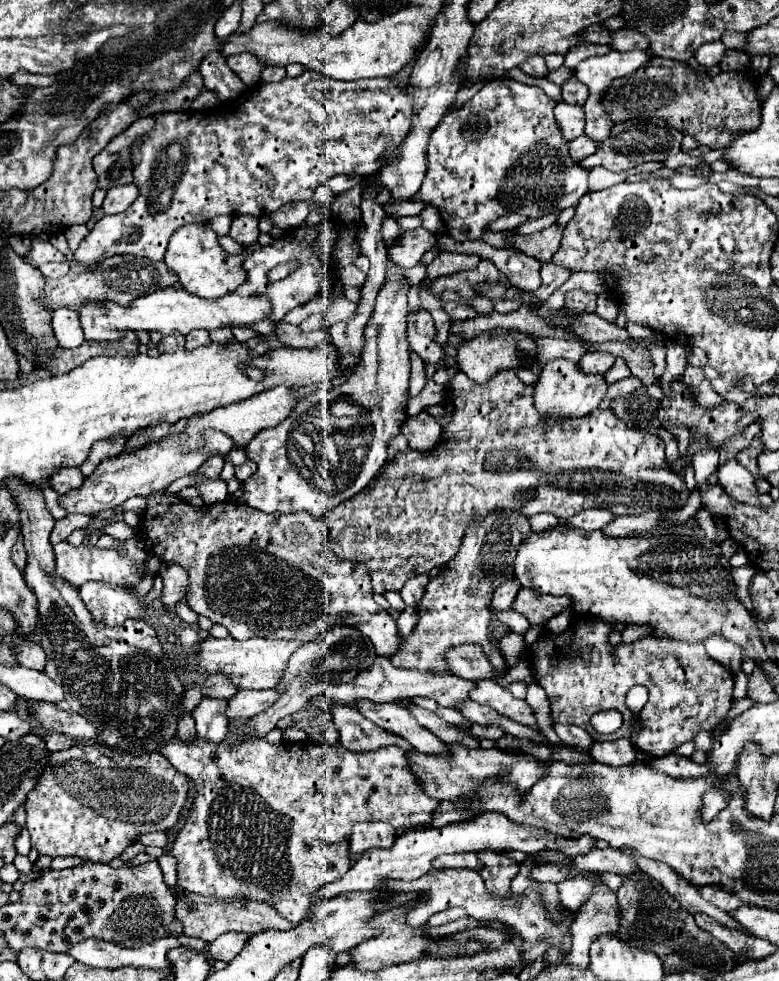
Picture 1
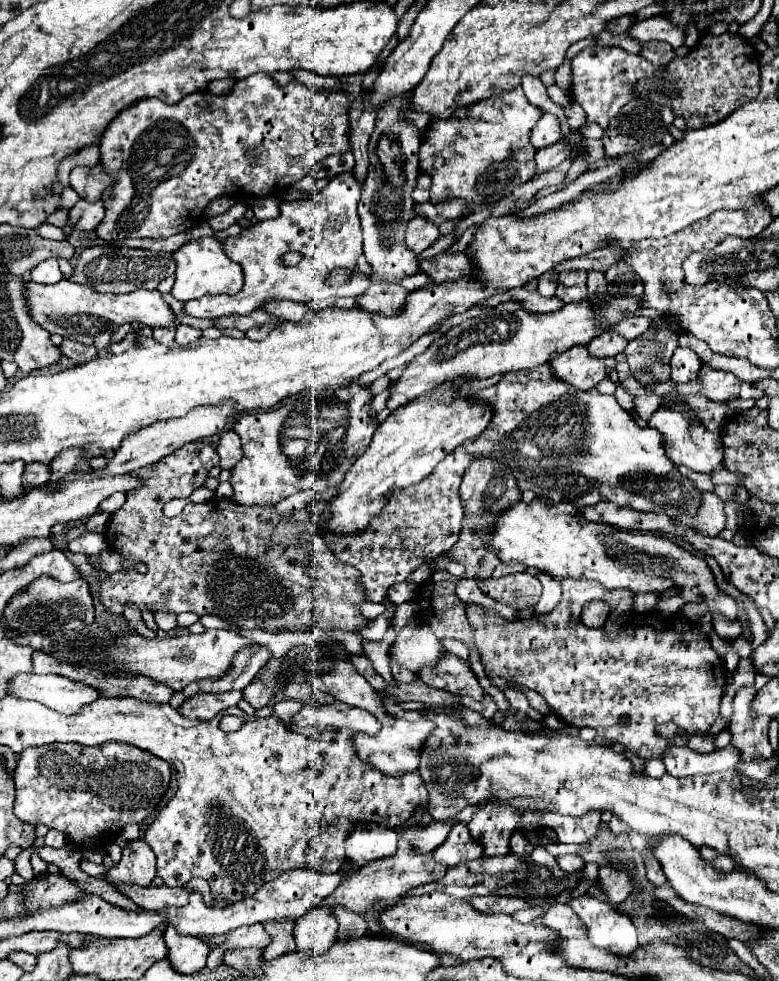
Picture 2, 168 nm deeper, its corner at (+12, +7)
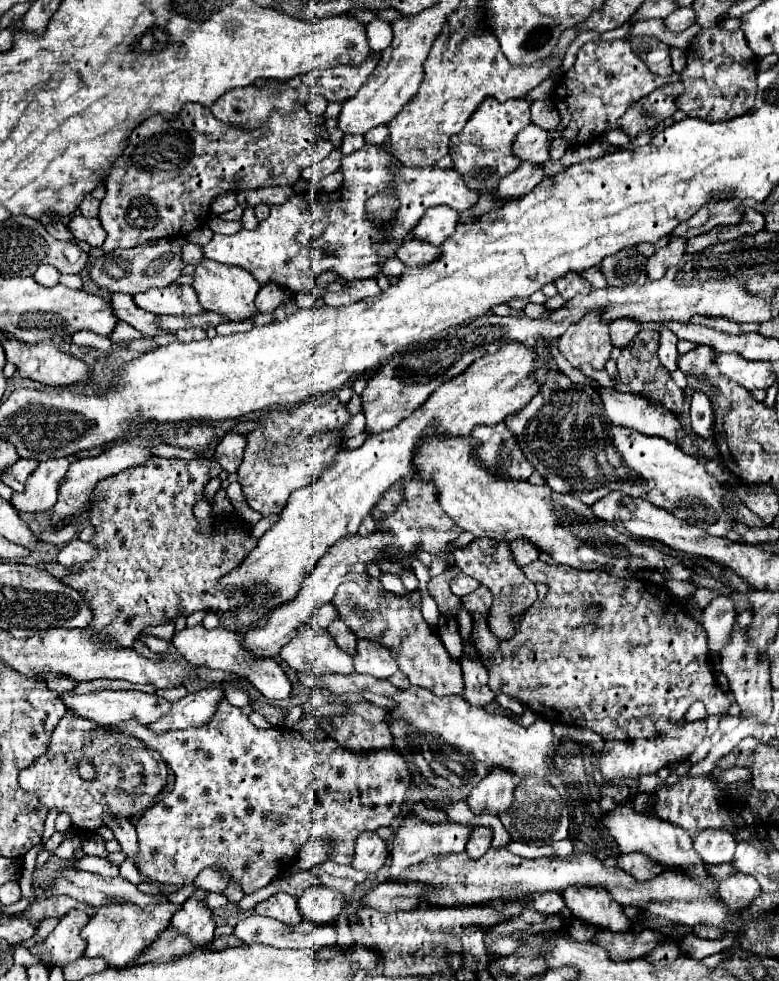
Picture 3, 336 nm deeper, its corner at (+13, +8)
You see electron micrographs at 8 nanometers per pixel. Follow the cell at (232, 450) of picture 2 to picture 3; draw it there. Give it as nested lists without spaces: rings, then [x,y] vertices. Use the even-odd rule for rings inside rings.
[[[228,432],[228,434],[220,440],[220,444],[216,446],[214,460],[222,466],[222,470],[226,470],[228,474],[232,474],[232,472],[238,470],[238,466],[240,466],[240,462],[242,462],[246,444],[248,444],[246,434]]]

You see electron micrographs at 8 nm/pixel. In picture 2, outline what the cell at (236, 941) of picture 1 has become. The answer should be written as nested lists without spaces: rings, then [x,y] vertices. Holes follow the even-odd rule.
[[[255,923],[251,927],[239,927],[235,931],[229,931],[223,939],[223,949],[225,951],[233,951],[233,949],[265,949],[267,947],[267,933],[263,929],[263,925]]]

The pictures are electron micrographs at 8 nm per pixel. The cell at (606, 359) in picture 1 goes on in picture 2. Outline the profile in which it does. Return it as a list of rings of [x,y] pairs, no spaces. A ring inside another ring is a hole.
[[[601,333],[599,337],[595,337],[593,341],[589,341],[587,349],[591,357],[615,357],[617,353],[621,353],[627,347],[629,341],[625,341],[619,333]]]

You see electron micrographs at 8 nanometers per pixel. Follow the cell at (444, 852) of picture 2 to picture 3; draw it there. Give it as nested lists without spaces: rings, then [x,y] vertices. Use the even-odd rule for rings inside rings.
[[[476,826],[466,844],[466,852],[470,854],[470,858],[480,858],[482,854],[488,852],[490,844],[492,844],[492,828]]]

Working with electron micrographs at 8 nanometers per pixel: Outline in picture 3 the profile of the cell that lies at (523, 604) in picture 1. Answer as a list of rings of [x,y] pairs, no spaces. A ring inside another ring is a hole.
[[[476,538],[474,542],[470,542],[464,548],[458,548],[452,552],[454,558],[454,566],[458,566],[464,574],[476,578],[480,584],[486,584],[492,594],[494,594],[494,604],[488,612],[488,630],[498,638],[498,640],[510,640],[524,614],[528,612],[528,608],[534,604],[534,600],[538,598],[536,594],[536,586],[534,582],[530,582],[522,570],[516,566],[514,556],[510,552],[510,546],[506,544],[506,540],[490,540],[490,538]]]

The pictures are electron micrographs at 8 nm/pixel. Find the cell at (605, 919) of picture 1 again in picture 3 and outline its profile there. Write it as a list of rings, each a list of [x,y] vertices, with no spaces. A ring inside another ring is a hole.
[[[636,852],[622,856],[620,862],[618,862],[618,866],[620,866],[624,872],[632,874],[636,880],[652,880],[652,878],[656,878],[656,876],[664,870],[664,868],[658,866],[658,862],[652,860],[650,856],[646,858],[646,854],[636,854]]]

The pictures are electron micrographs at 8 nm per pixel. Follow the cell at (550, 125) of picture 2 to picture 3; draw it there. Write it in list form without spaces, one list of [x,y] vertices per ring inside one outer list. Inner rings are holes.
[[[526,126],[512,142],[512,152],[518,156],[522,162],[532,162],[532,164],[544,164],[550,160],[548,154],[548,132],[542,130],[540,126]]]

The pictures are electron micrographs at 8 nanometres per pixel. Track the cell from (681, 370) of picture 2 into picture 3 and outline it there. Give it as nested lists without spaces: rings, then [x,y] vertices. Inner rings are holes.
[[[662,328],[662,330],[660,330],[660,348],[658,348],[658,358],[660,358],[662,366],[668,368],[670,372],[678,368],[678,366],[676,366],[676,362],[678,362],[676,342],[678,342],[678,338],[676,338],[668,328]]]

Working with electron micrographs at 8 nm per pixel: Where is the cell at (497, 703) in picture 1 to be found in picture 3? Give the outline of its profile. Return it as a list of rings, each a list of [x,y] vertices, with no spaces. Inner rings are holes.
[[[370,578],[368,586],[344,582],[338,586],[338,592],[334,594],[332,606],[336,608],[338,618],[356,634],[356,638],[374,640],[394,650],[398,668],[408,676],[410,684],[422,686],[436,696],[462,694],[460,662],[450,658],[436,630],[422,618],[420,608],[408,602],[408,592],[400,596],[392,592],[382,592],[378,578]]]

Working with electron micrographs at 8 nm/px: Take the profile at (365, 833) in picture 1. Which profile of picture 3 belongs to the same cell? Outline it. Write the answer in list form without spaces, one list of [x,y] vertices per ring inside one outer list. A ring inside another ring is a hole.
[[[362,832],[356,840],[352,866],[366,874],[378,872],[388,858],[386,842],[376,832]]]

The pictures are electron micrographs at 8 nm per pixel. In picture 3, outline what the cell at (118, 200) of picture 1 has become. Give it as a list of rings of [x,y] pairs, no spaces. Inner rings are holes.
[[[72,216],[70,224],[68,224],[70,232],[74,234],[76,240],[84,240],[90,246],[102,246],[106,232],[102,228],[102,224],[96,218],[84,218],[84,216]]]

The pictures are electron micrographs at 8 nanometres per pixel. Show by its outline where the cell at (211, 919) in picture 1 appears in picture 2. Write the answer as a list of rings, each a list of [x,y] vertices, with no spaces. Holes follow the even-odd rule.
[[[131,885],[131,889],[123,889],[123,893],[139,907],[147,909],[147,911],[161,911],[161,909],[169,909],[169,907],[185,907],[189,903],[189,895],[191,889],[185,887],[149,887],[149,889],[141,889],[139,885]]]

